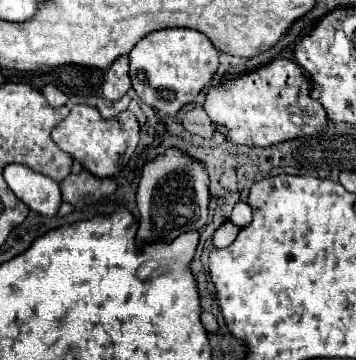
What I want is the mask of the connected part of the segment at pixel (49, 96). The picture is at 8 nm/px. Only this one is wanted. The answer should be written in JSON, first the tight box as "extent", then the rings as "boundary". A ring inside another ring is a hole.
{"extent":[43,85,67,107],"boundary":[[[47,85],[47,87],[43,89],[43,95],[45,95],[45,99],[47,99],[53,107],[61,107],[61,105],[67,103],[67,95],[65,95],[61,89],[57,89],[55,85]]]}

